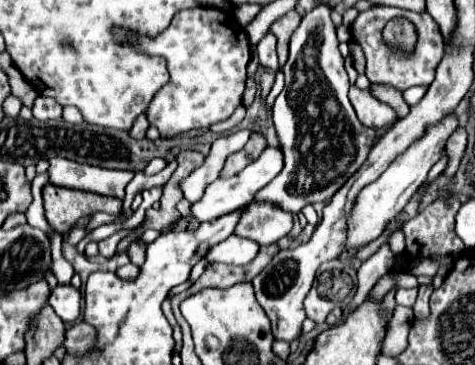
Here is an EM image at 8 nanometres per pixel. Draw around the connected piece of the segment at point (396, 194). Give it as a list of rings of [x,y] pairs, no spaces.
[[[455,114],[447,116],[443,122],[439,122],[439,126],[431,126],[431,130],[419,142],[413,142],[405,154],[395,158],[395,162],[375,182],[361,188],[361,192],[355,198],[353,210],[347,218],[345,250],[351,250],[351,248],[357,250],[361,246],[367,246],[369,242],[373,242],[375,238],[379,238],[385,232],[389,222],[393,222],[401,214],[401,210],[407,206],[407,202],[413,198],[413,194],[425,184],[429,170],[441,158],[441,148],[445,146],[447,138],[451,136],[451,132],[455,128],[457,128]]]

